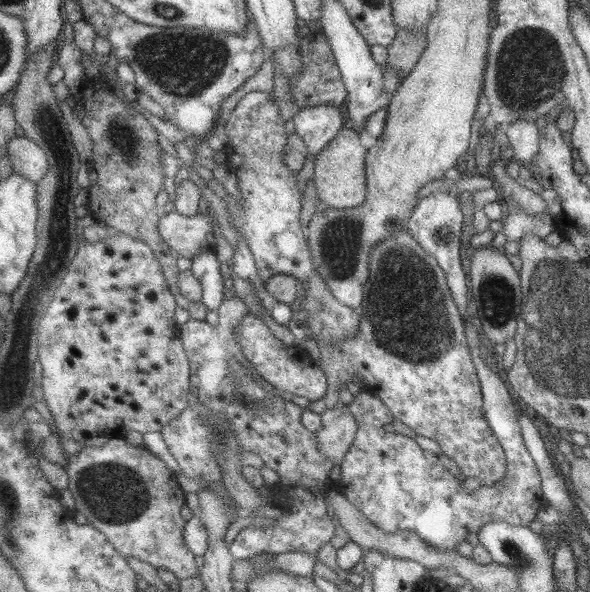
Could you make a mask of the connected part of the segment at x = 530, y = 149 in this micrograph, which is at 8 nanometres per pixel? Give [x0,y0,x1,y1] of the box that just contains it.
[502,121,539,163]

